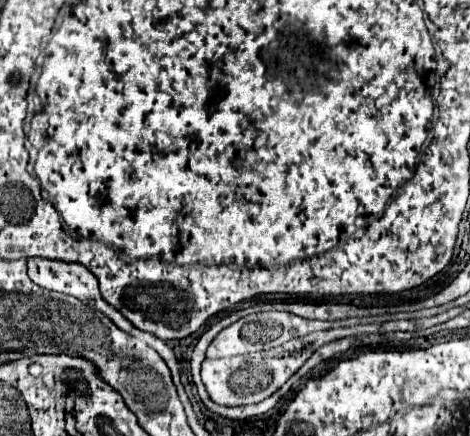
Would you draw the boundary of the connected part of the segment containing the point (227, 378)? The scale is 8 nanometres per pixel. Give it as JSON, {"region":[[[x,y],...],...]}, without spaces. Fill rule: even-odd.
{"region":[[[352,326],[352,328],[334,328],[326,332],[312,332],[302,338],[292,338],[284,342],[282,346],[276,346],[272,350],[262,350],[254,354],[244,354],[244,356],[234,356],[234,358],[218,358],[210,360],[206,358],[202,362],[202,382],[206,386],[206,392],[212,402],[220,406],[244,406],[244,404],[256,404],[266,400],[270,394],[274,394],[320,346],[348,338],[348,336],[360,336],[368,328],[366,326]]]}

